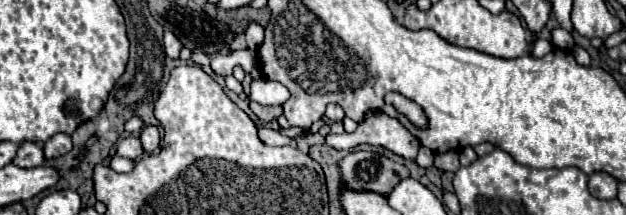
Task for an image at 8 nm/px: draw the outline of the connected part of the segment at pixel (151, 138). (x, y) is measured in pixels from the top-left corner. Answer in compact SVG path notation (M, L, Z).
M144 126L142 132L138 134L140 142L142 142L142 148L146 154L154 152L158 148L158 142L160 142L160 134L158 134L158 128L156 126Z

